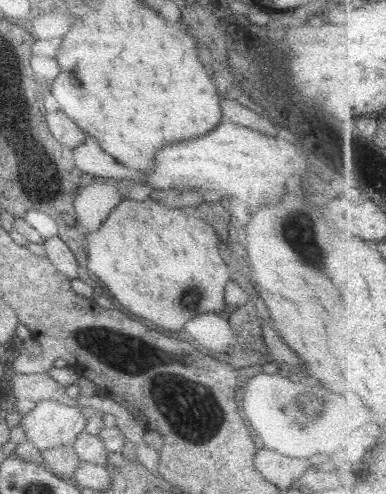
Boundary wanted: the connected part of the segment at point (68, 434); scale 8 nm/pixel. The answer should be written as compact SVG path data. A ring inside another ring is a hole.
M40 400L28 413L18 420L18 426L23 428L24 440L30 442L39 452L55 448L61 444L72 445L77 435L84 429L86 418L82 415L82 407L69 406L54 400Z

